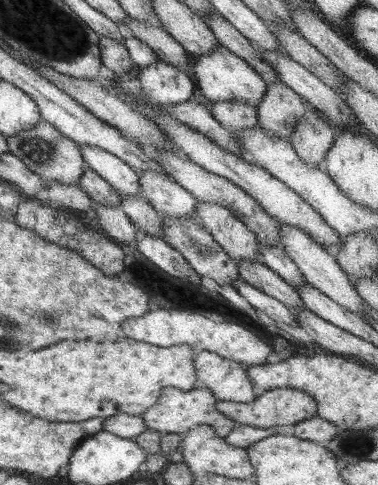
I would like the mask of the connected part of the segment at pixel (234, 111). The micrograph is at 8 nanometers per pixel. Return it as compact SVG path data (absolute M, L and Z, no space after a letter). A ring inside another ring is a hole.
M217 101L212 103L211 109L213 117L231 132L253 128L258 123L257 108L249 102Z

